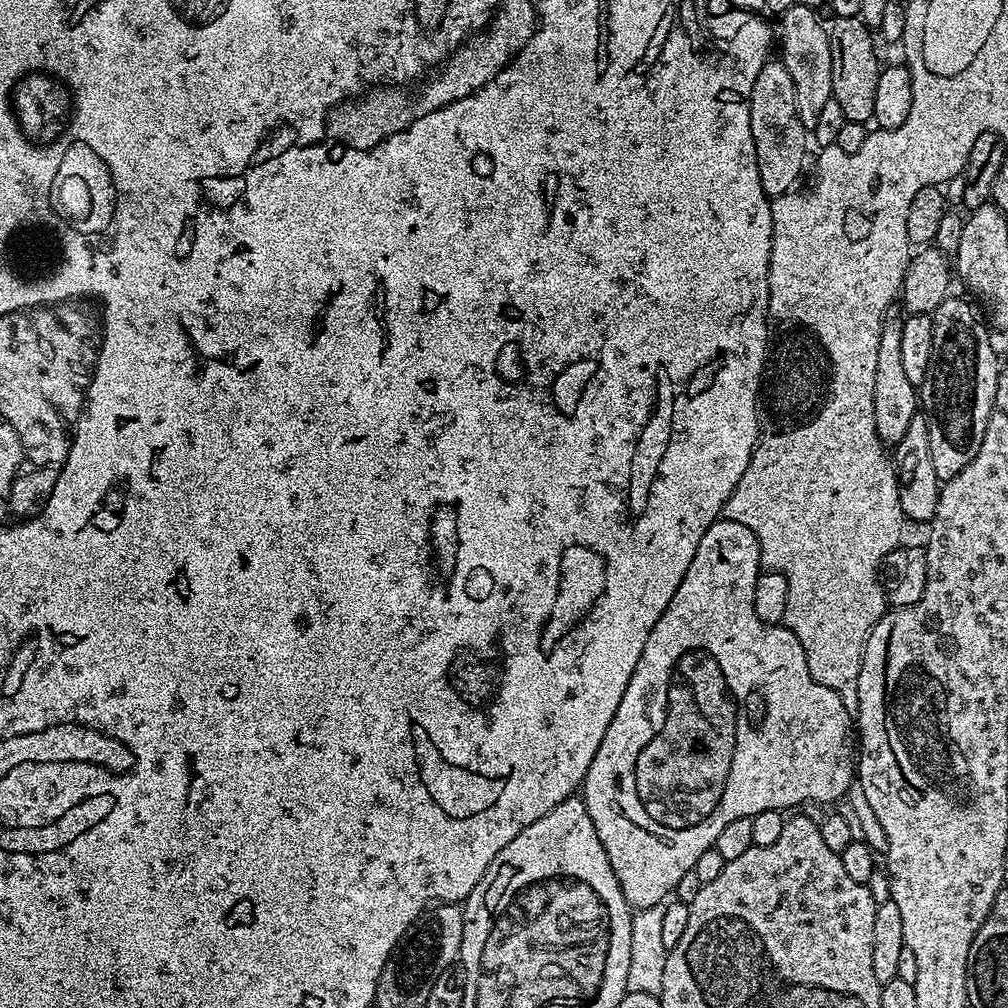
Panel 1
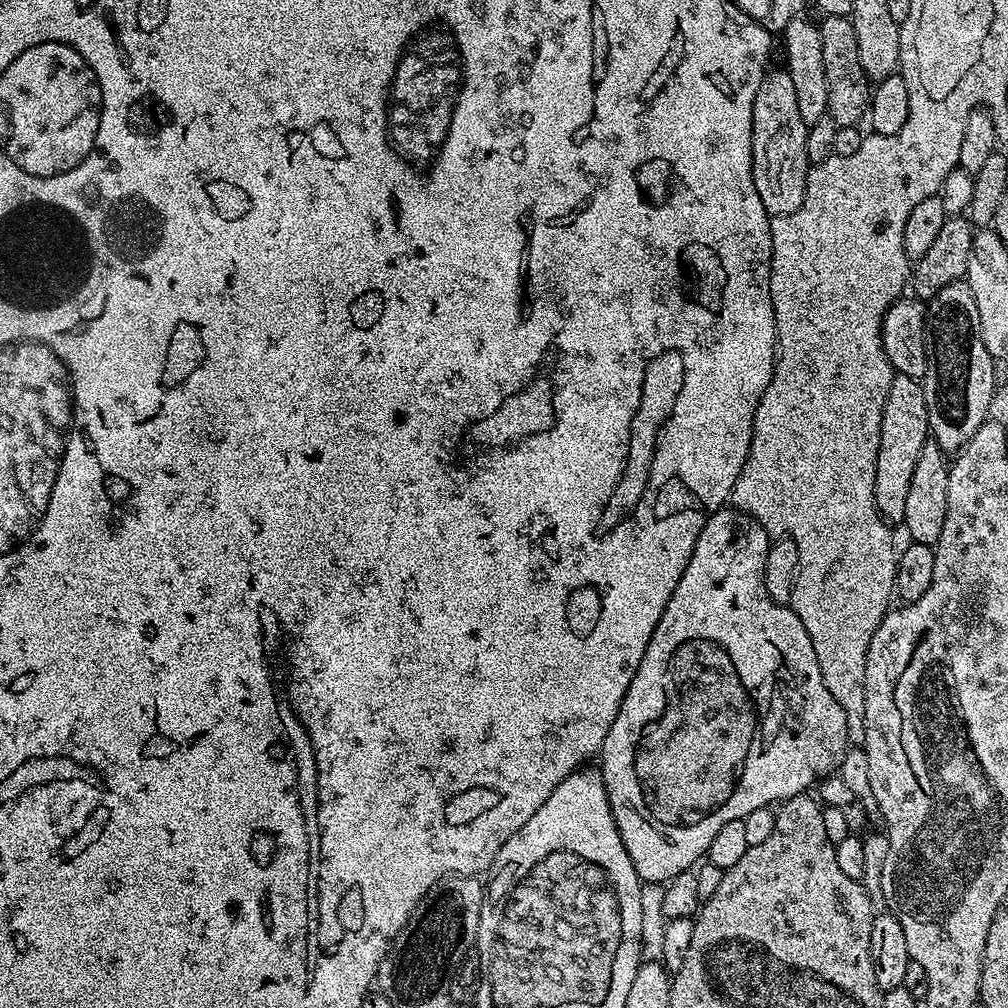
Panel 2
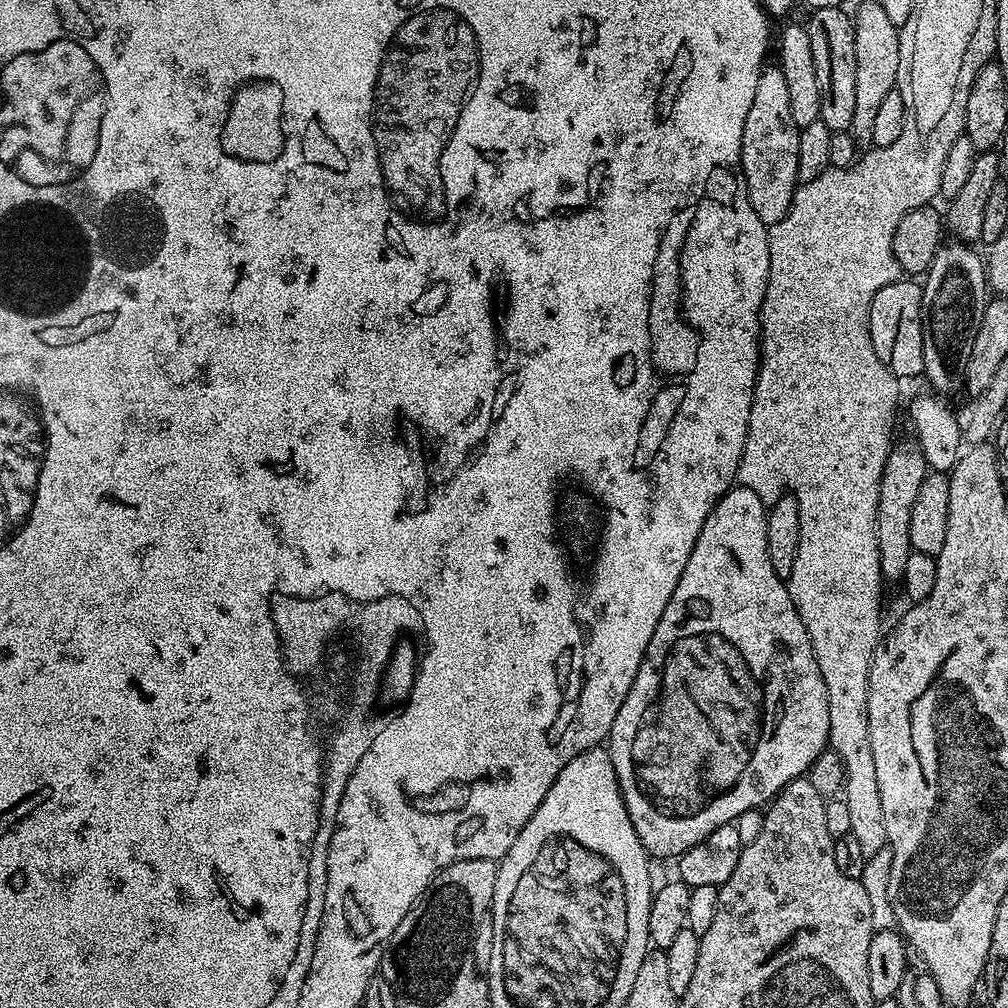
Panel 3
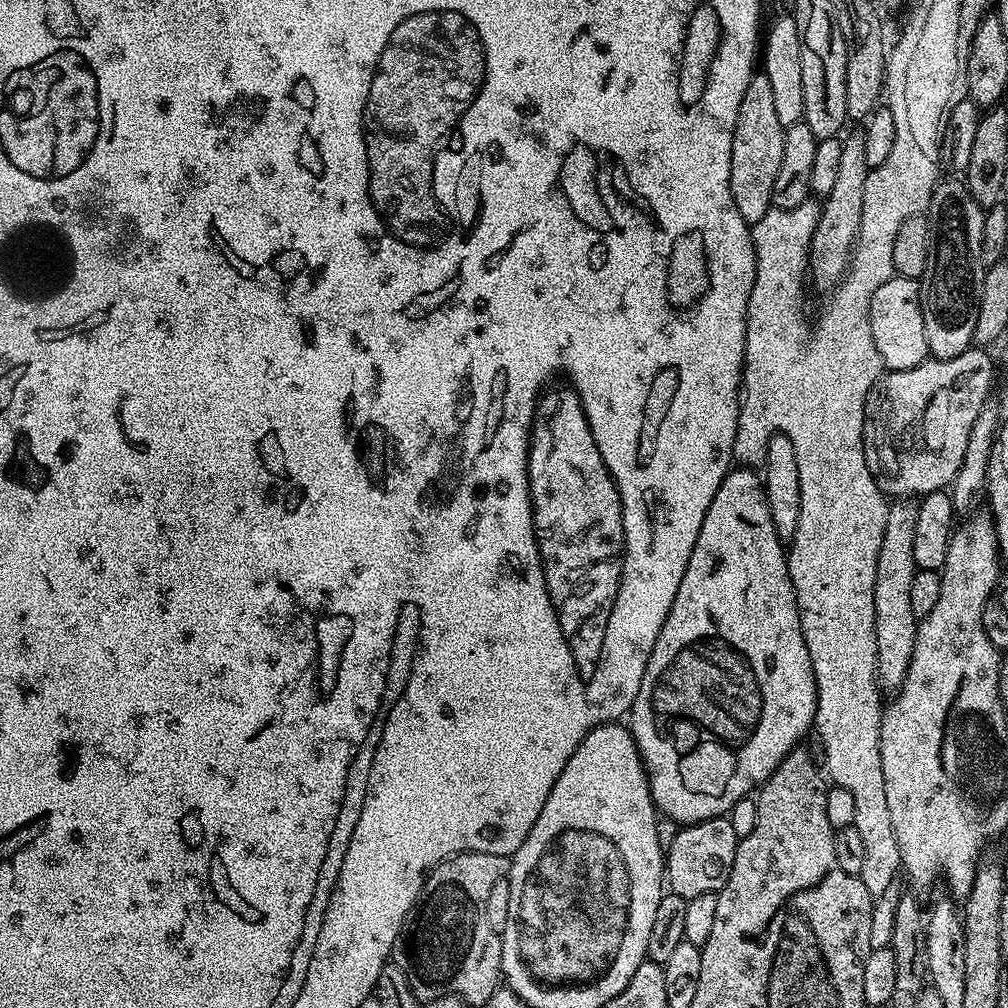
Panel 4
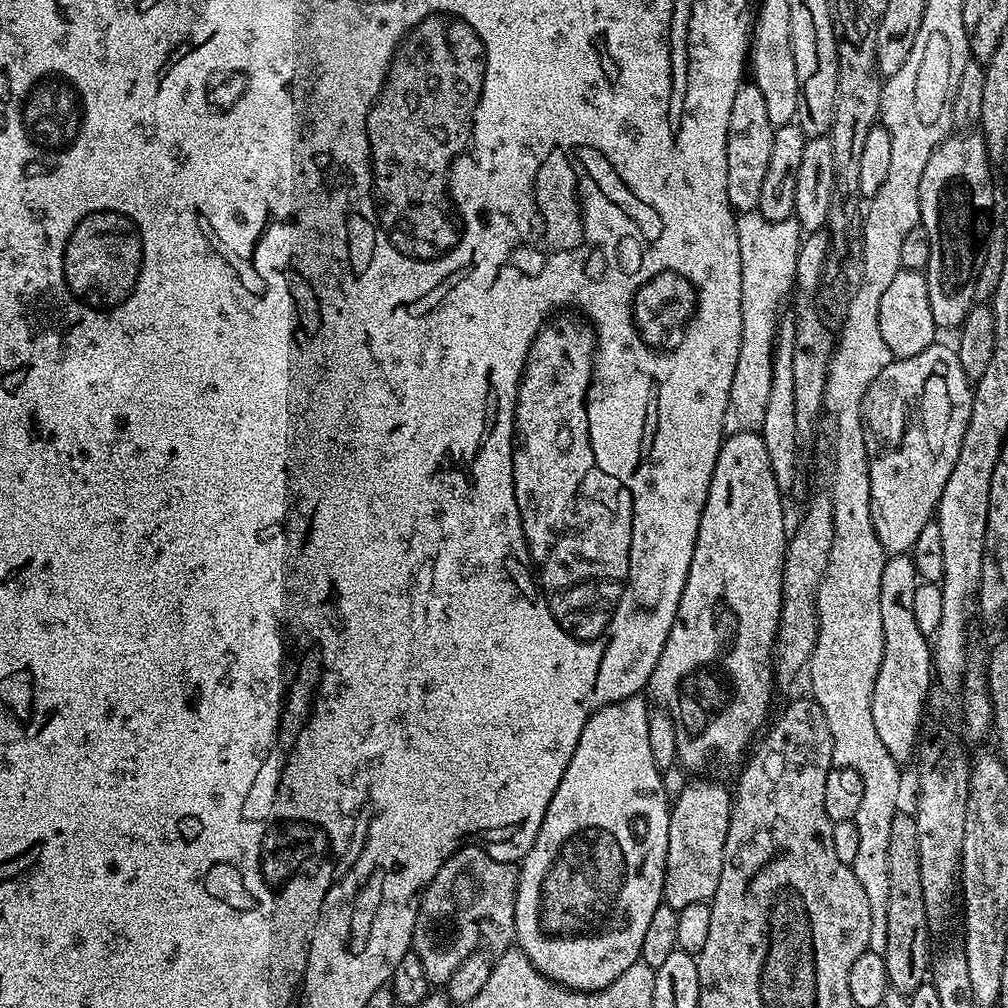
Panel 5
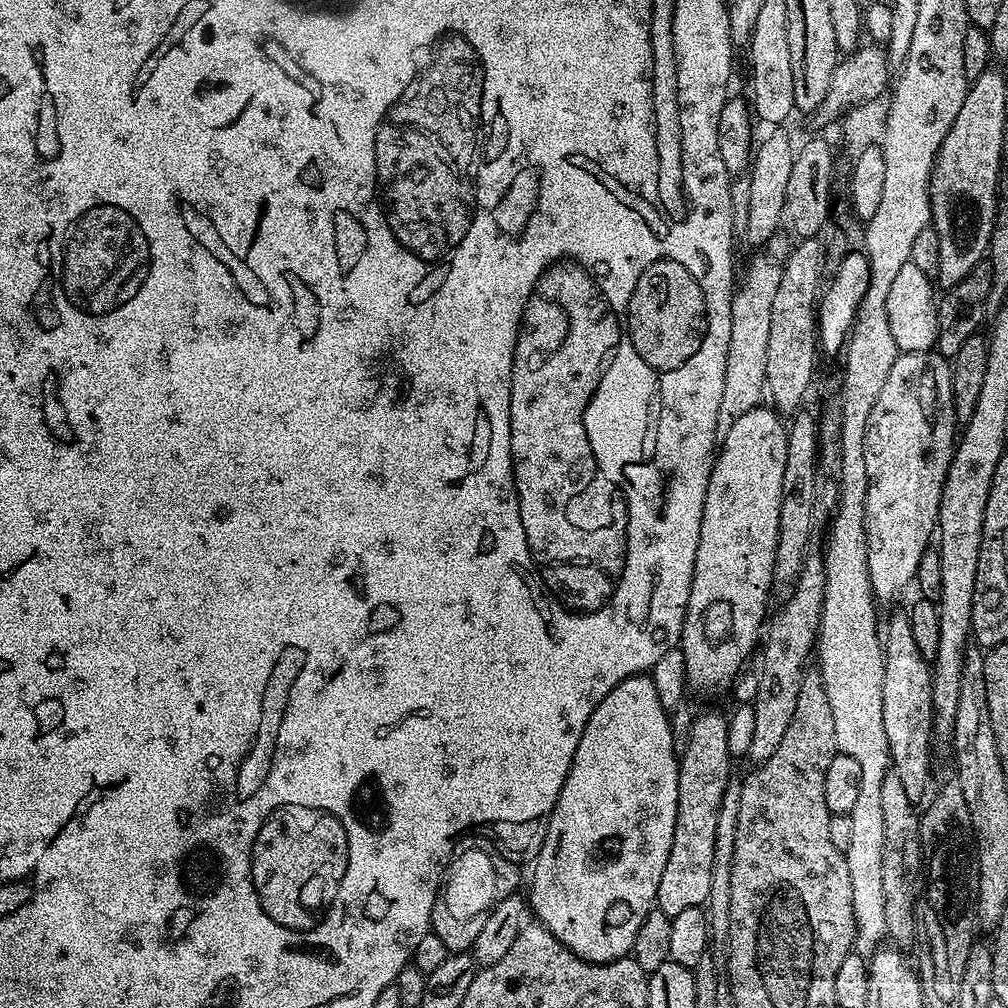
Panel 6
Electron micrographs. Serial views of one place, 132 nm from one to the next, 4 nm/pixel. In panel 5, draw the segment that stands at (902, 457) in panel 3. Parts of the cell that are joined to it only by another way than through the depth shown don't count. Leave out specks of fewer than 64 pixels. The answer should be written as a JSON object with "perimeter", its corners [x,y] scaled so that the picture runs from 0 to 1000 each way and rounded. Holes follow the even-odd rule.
{"perimeter":[[[885,550],[878,555],[873,586],[877,644],[875,661],[871,661],[871,673],[867,677],[863,709],[867,711],[871,733],[875,735],[875,740],[879,740],[879,748],[883,748],[883,752],[894,760],[900,759],[900,754],[910,749],[917,697],[922,696],[927,683],[925,641],[907,613],[906,594],[910,578],[909,563],[904,551]]]}

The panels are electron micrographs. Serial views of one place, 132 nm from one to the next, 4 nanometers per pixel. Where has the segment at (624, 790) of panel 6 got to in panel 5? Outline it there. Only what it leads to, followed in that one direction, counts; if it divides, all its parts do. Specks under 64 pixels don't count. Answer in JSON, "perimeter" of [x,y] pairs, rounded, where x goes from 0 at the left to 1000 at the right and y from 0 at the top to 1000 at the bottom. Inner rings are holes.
{"perimeter":[[[632,688],[625,692],[617,692],[608,698],[593,703],[581,716],[577,724],[577,732],[573,732],[573,740],[565,752],[565,760],[562,760],[562,768],[554,776],[554,784],[546,792],[546,800],[542,800],[542,812],[538,812],[538,819],[534,823],[534,831],[530,831],[530,839],[520,848],[515,858],[516,874],[512,880],[512,931],[511,936],[526,950],[526,954],[542,970],[560,980],[567,980],[571,984],[592,984],[609,974],[617,962],[625,962],[635,952],[637,930],[641,928],[641,918],[649,903],[659,892],[659,864],[661,863],[661,843],[663,842],[663,820],[667,807],[661,790],[656,759],[651,759],[651,750],[647,747],[647,718],[643,715],[644,695]]]}

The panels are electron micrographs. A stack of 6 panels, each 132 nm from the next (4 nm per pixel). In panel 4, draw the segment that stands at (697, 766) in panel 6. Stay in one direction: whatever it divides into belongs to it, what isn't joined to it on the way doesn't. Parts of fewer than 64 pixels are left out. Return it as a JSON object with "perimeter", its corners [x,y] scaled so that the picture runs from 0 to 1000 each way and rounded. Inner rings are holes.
{"perimeter":[[[718,810],[678,818],[668,837],[661,842],[662,880],[682,894],[692,891],[692,887],[713,887],[720,871],[724,871],[731,836],[732,824]]]}

